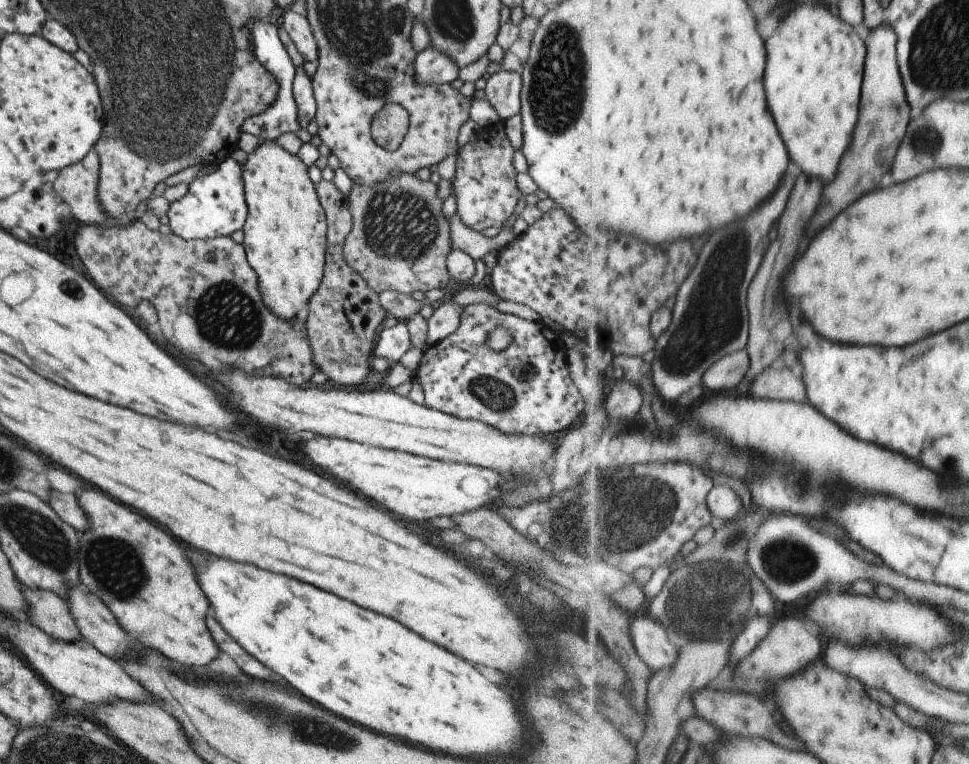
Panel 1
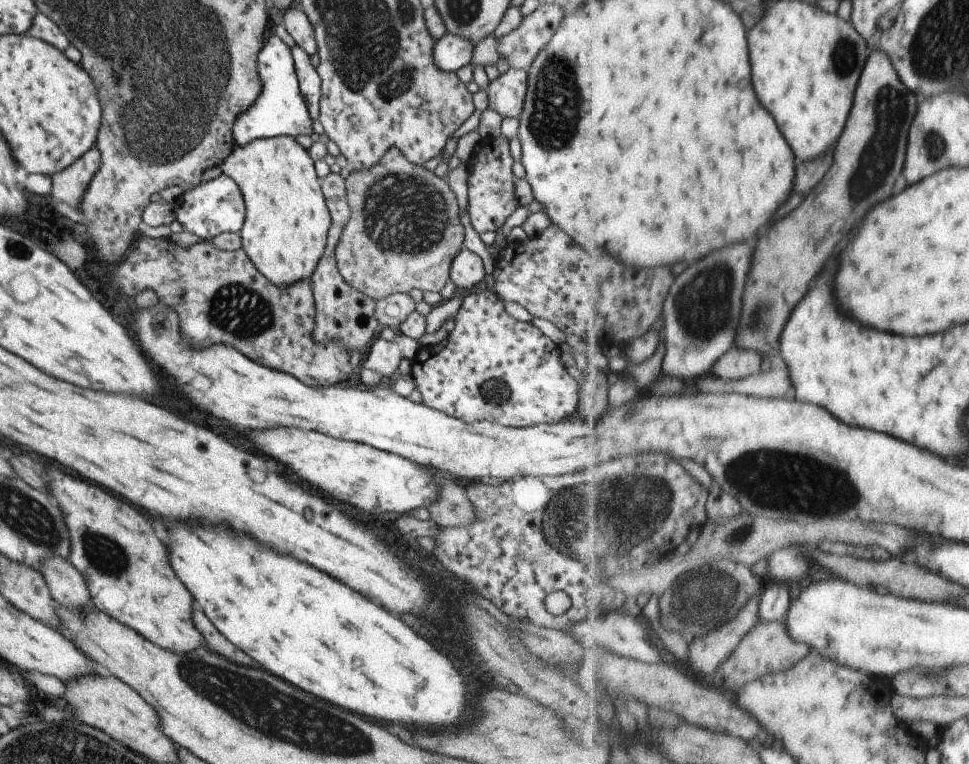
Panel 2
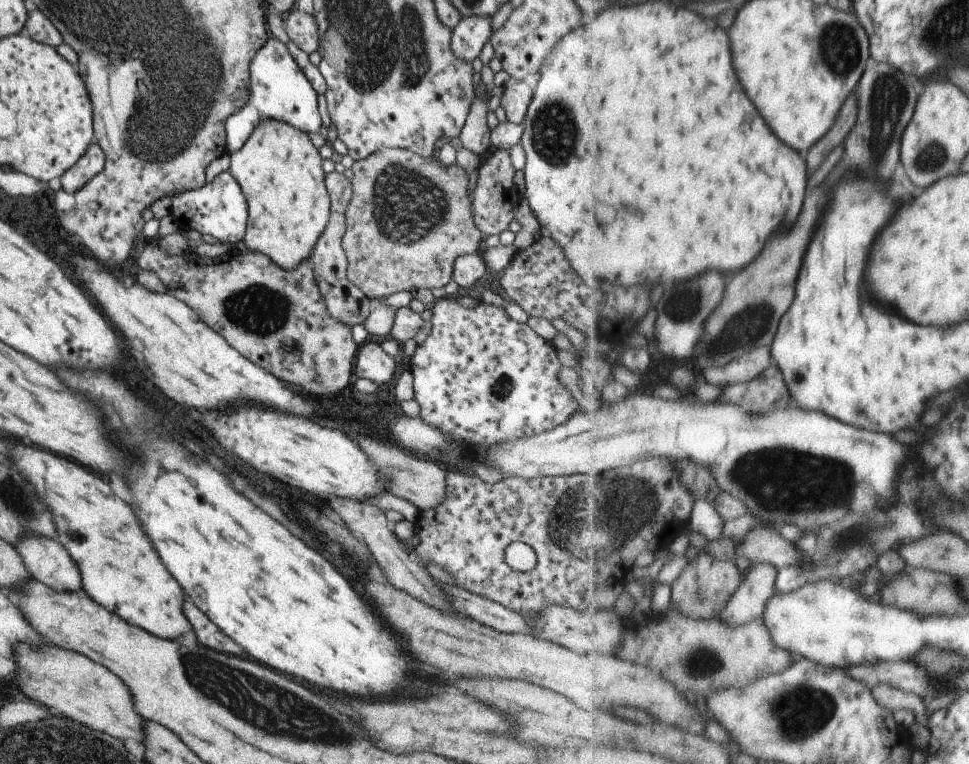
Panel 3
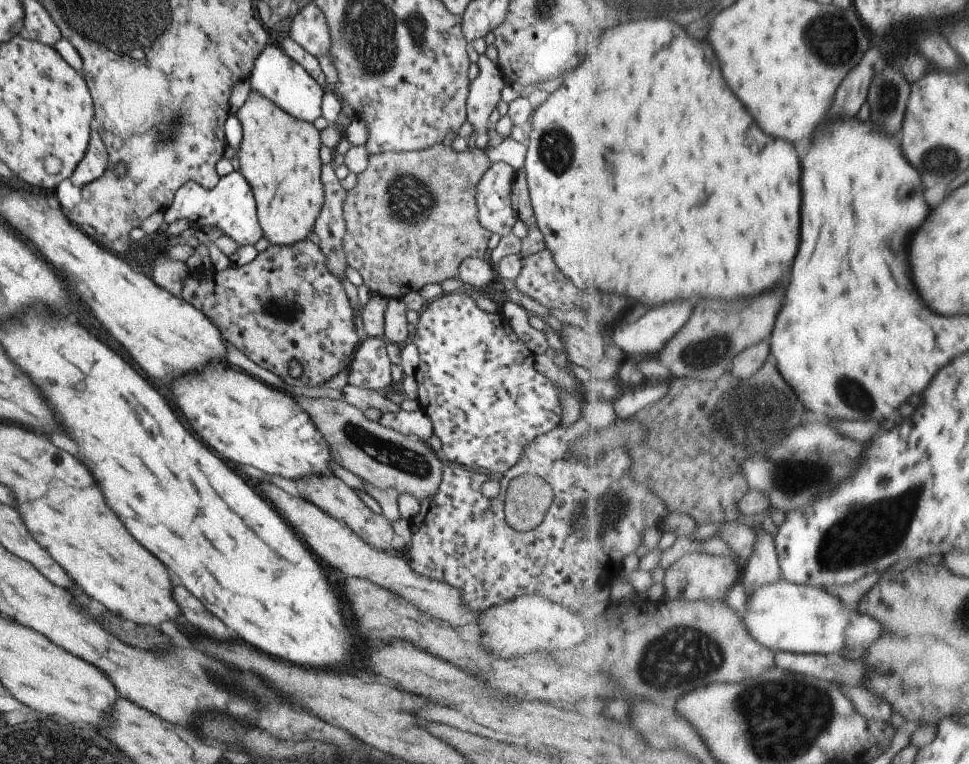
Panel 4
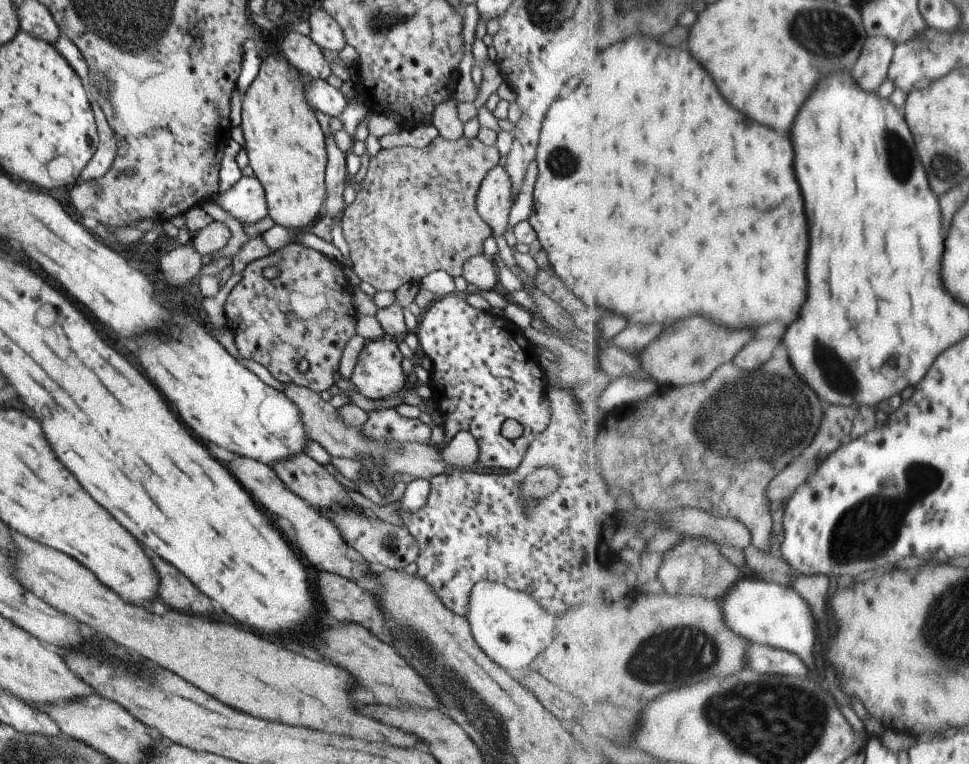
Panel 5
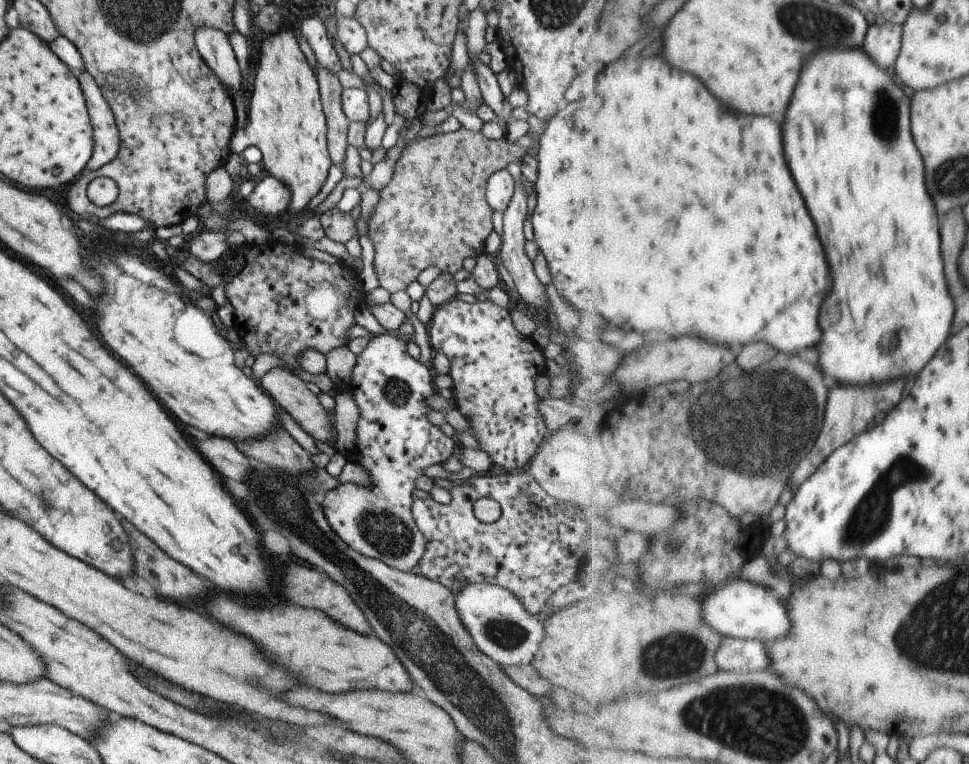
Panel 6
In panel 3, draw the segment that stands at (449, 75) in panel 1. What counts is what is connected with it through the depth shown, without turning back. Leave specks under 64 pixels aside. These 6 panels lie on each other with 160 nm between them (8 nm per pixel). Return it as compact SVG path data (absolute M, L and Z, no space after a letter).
M472 15L458 21L451 36L451 47L458 58L472 62L480 56L484 44L490 41L491 18Z

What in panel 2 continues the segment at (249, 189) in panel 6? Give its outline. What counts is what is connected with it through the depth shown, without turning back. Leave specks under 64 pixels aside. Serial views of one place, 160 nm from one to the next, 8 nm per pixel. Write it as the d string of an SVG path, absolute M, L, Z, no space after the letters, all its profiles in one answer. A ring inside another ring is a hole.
M276 35L266 39L257 56L257 71L262 83L261 93L254 104L241 112L235 120L233 135L237 146L243 147L253 140L277 136L310 136L313 133L312 119L304 96L301 95L299 80L292 58L291 48ZM224 173L183 192L175 204L174 211L175 220L184 227L184 230L196 234L204 241L210 241L222 232L240 233L245 221L245 202L240 187Z

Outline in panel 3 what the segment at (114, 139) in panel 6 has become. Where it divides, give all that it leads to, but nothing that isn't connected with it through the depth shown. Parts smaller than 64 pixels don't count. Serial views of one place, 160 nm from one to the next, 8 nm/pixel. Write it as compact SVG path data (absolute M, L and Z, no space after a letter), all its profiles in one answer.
M95 141L87 148L80 160L71 166L60 178L61 187L75 194L89 180L92 180L105 167L105 154L102 147Z

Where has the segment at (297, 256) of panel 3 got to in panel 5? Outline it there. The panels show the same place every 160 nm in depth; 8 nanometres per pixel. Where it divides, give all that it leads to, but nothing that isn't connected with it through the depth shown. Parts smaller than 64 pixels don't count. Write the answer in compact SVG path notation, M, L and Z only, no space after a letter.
M282 52L261 60L259 72L242 98L241 129L245 138L244 147L255 177L263 184L270 218L280 226L293 230L308 228L318 213L322 213L327 186L325 170L327 150L325 137L316 119L315 110L305 97L305 86L301 72L289 63Z

